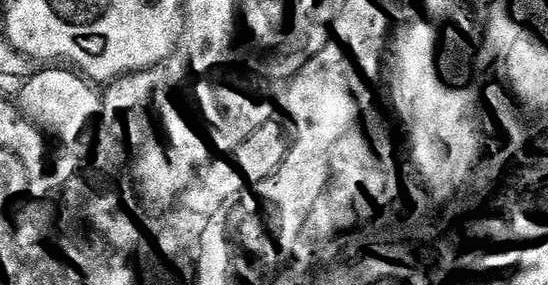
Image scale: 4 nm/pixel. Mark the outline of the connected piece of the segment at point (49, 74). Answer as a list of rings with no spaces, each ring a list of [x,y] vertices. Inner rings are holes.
[[[46,66],[25,79],[16,103],[24,118],[30,120],[53,139],[64,142],[65,147],[86,144],[95,132],[100,119],[105,119],[103,97],[79,73],[62,66]]]

